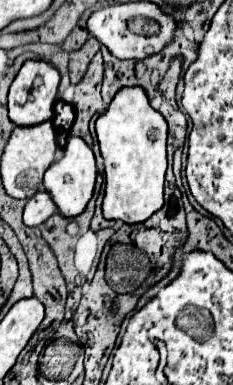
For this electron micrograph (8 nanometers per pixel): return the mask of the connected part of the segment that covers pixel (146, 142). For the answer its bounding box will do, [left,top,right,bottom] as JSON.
[96,86,168,224]

